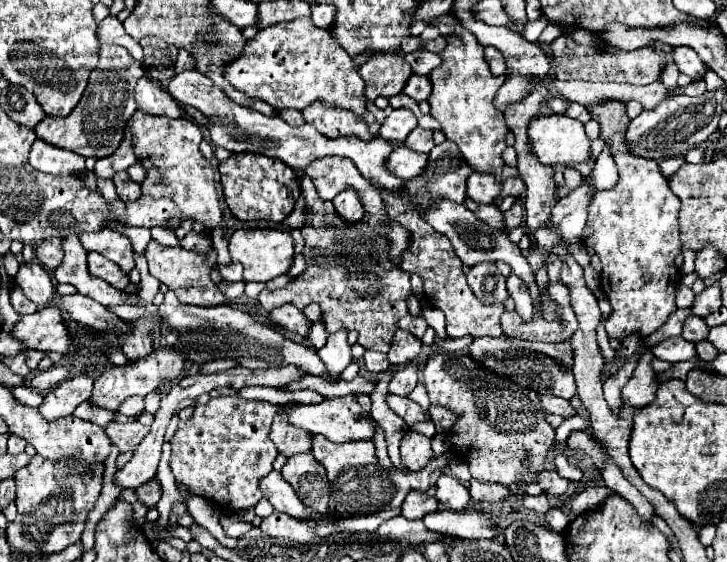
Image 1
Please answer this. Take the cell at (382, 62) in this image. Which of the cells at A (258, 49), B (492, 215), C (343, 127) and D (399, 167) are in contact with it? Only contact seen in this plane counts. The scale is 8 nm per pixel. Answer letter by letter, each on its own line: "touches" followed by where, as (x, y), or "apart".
A: touches (363, 80)
B: apart
C: apart
D: apart

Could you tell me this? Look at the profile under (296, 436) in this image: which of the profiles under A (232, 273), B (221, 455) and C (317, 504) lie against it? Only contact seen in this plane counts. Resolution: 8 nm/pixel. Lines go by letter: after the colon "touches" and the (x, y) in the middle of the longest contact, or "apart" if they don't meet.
A: apart
B: touches (269, 435)
C: touches (298, 453)

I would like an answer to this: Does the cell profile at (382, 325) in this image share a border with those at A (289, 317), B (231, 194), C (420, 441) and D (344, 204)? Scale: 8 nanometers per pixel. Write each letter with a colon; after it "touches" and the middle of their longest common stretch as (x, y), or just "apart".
A: touches (288, 303)
B: touches (300, 187)
C: apart
D: touches (340, 216)

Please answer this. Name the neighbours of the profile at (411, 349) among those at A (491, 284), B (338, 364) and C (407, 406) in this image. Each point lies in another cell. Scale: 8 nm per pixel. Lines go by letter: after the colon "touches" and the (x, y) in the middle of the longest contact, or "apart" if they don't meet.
A: apart
B: apart
C: apart

